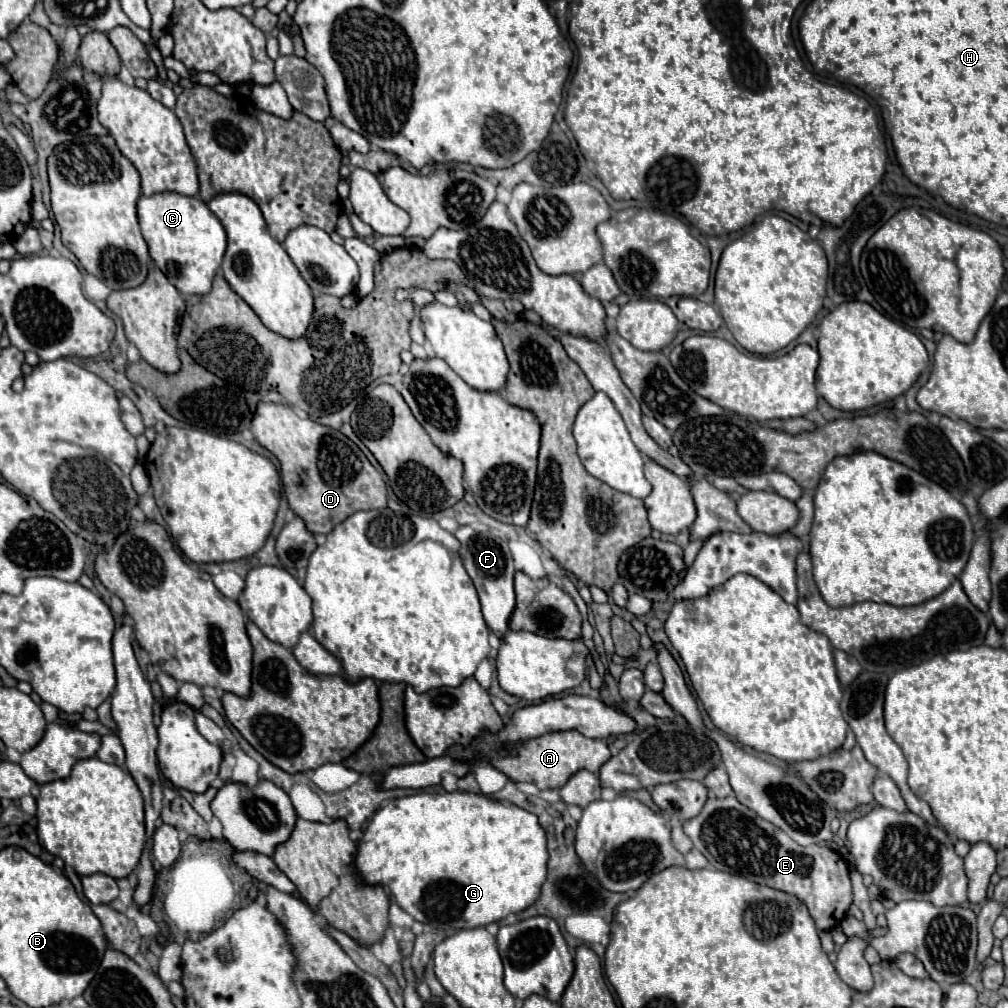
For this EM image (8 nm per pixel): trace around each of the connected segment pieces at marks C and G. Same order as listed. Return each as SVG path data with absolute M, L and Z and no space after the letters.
M159 192L153 196L141 194L137 200L137 216L149 254L165 276L169 276L169 282L185 296L207 294L227 248L225 228L207 204L195 196L177 192Z
M417 792L397 798L373 814L355 864L367 884L387 886L397 904L415 920L437 928L477 928L529 908L541 894L547 860L547 836L535 814L483 794Z

